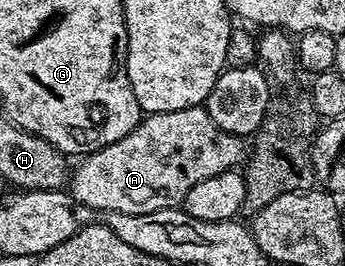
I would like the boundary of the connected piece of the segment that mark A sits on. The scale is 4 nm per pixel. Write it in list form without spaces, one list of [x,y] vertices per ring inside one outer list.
[[[194,105],[181,111],[148,114],[140,120],[137,128],[117,143],[84,156],[79,167],[72,170],[67,187],[71,197],[79,205],[100,213],[117,210],[123,214],[148,214],[182,206],[183,200],[189,195],[189,191],[193,191],[193,187],[197,187],[197,183],[213,175],[238,170],[248,156],[249,145],[244,138],[221,131],[221,127],[217,127],[217,123],[209,119],[203,105]]]

